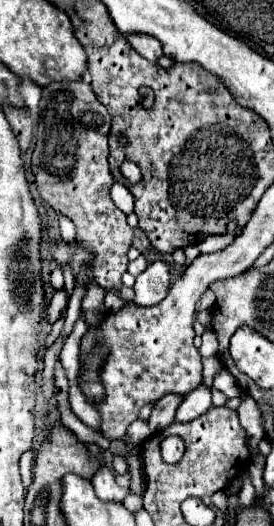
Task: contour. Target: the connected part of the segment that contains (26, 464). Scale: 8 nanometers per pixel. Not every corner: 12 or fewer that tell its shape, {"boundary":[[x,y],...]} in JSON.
{"boundary":[[34,450],[20,458],[20,474],[26,488],[34,478]]}

